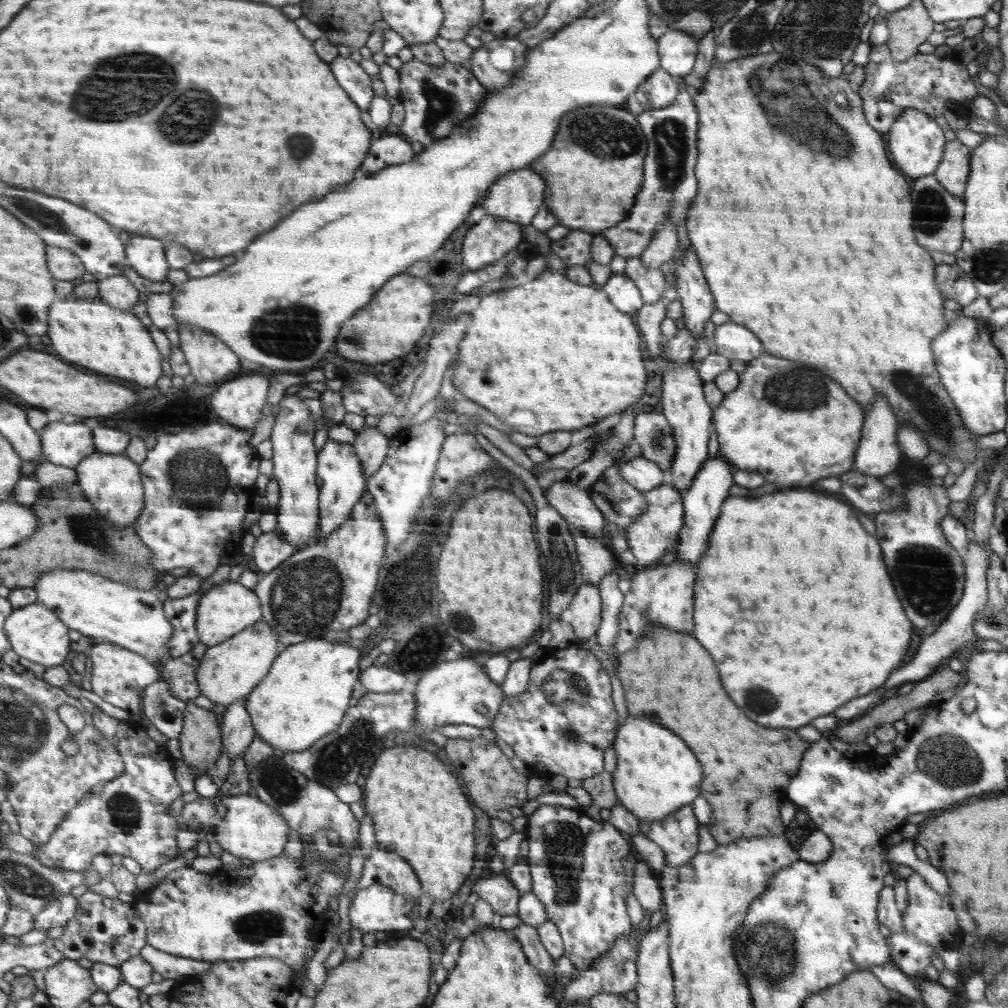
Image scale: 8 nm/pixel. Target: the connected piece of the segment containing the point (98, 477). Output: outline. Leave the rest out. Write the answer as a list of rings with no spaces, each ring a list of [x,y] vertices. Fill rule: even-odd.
[[[97,450],[76,469],[88,499],[99,508],[104,518],[111,520],[118,528],[138,522],[147,507],[143,468],[140,463],[132,460],[127,453],[105,453]]]

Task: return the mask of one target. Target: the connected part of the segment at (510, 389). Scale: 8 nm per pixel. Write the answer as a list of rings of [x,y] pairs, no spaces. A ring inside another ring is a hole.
[[[547,270],[536,280],[518,286],[518,288],[510,288],[494,291],[489,295],[484,295],[480,299],[480,303],[472,312],[472,320],[470,326],[466,328],[464,338],[460,338],[461,342],[458,346],[455,358],[452,358],[450,364],[456,361],[456,365],[448,370],[453,372],[452,385],[455,387],[456,399],[468,399],[478,403],[480,406],[494,412],[502,422],[506,422],[510,428],[514,428],[516,432],[528,434],[538,438],[540,434],[546,432],[554,432],[554,430],[576,430],[576,428],[584,428],[590,426],[602,418],[608,418],[610,414],[618,414],[624,412],[628,406],[636,404],[640,400],[640,396],[646,390],[646,382],[648,382],[648,374],[644,368],[644,358],[642,358],[642,344],[644,344],[643,336],[640,336],[632,314],[620,312],[620,309],[612,304],[607,297],[607,293],[602,289],[596,290],[592,285],[581,285],[576,281],[571,281],[565,275],[558,272],[550,272]],[[524,410],[528,410],[532,414],[534,420],[524,420]]]

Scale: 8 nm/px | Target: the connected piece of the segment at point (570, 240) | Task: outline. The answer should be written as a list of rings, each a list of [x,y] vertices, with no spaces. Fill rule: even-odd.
[[[570,230],[565,238],[561,240],[552,241],[550,243],[550,250],[565,262],[566,267],[583,266],[594,262],[591,252],[591,241],[593,236],[590,233]]]

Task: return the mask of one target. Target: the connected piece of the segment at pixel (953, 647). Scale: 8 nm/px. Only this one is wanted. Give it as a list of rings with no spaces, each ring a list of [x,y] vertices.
[[[975,539],[968,548],[966,548],[965,564],[966,568],[966,586],[963,588],[963,596],[958,602],[958,606],[952,610],[951,614],[947,616],[946,620],[943,620],[937,626],[934,633],[926,636],[920,636],[919,644],[912,655],[912,660],[908,661],[908,664],[900,667],[900,670],[892,672],[888,684],[883,684],[883,690],[888,690],[888,694],[893,694],[903,685],[910,683],[914,680],[922,680],[930,676],[940,666],[940,662],[944,658],[948,658],[951,654],[954,654],[956,650],[962,650],[963,647],[973,647],[979,640],[978,634],[974,632],[974,621],[978,619],[978,615],[984,611],[984,605],[988,603],[988,588],[986,588],[986,569],[988,569],[988,557],[990,553],[994,553],[990,549],[990,544],[986,546],[980,546]]]

